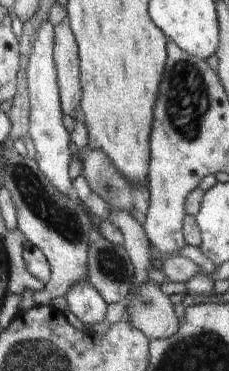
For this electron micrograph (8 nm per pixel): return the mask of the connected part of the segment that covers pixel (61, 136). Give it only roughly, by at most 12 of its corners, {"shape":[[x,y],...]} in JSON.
{"shape":[[38,26],[26,70],[28,135],[34,160],[62,194],[79,196],[68,175],[53,59],[55,28]]}

